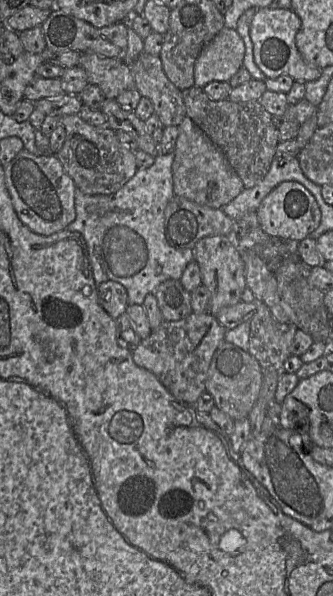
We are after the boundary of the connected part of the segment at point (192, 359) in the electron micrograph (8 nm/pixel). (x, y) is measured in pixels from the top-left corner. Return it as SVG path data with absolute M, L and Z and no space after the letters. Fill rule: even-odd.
M192 312L177 321L164 320L132 349L132 357L139 367L151 371L176 399L195 405L206 392L210 363L216 349L225 340L226 331L215 315Z

